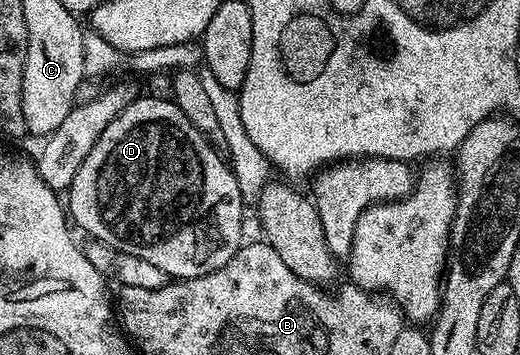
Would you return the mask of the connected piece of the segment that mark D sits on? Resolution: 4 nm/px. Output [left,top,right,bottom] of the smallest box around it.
[68,95,244,280]

